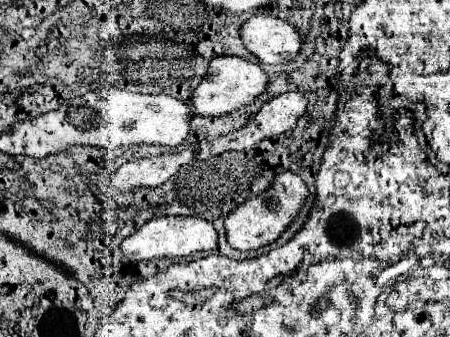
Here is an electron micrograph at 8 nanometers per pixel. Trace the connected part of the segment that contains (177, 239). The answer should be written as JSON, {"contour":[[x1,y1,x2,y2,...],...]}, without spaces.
{"contour":[[166,215,166,217,154,217,142,229,134,231,130,237,124,237,120,243,122,255,130,261,146,261,146,259,162,259,170,255,188,257,196,251,210,251,216,249,216,231,214,227,200,219,200,217,188,217,188,215]]}

